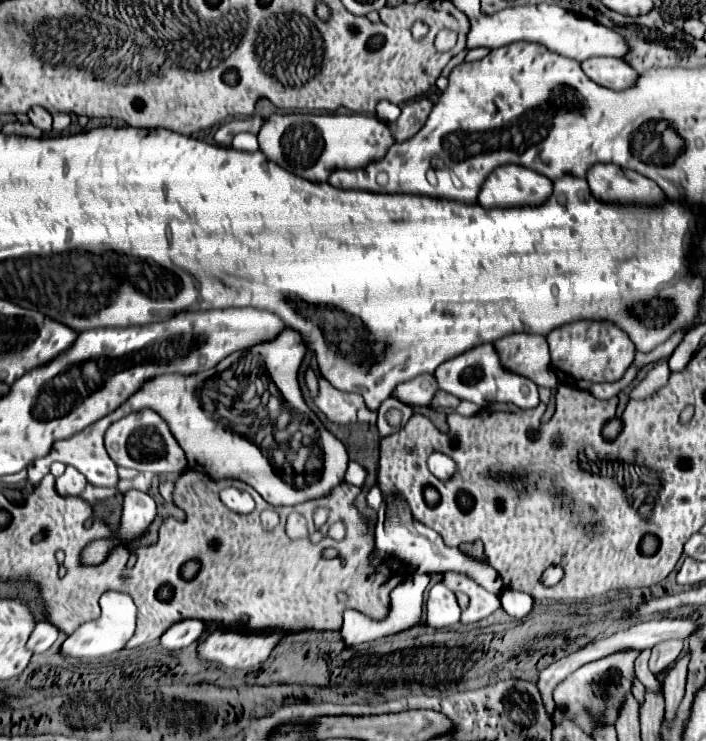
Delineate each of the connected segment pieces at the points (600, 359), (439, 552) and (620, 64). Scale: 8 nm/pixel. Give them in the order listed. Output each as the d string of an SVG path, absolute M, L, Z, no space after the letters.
M577 320L563 324L547 334L551 350L551 368L559 376L559 382L573 388L589 390L599 382L617 382L623 378L627 368L635 358L635 344L631 338L617 328L613 322L595 322L595 320Z
M383 496L381 508L377 512L377 524L375 524L375 542L377 542L377 554L381 558L397 558L403 564L411 566L415 572L459 572L475 580L479 586L483 586L489 592L499 592L503 582L497 570L487 560L477 560L473 556L463 554L459 548L445 546L443 538L413 518L409 504L403 498L397 496Z
M589 58L581 62L581 68L593 82L611 90L627 90L639 78L639 72L621 58Z

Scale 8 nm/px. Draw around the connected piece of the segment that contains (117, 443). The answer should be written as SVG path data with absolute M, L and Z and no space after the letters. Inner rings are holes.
M139 410L139 412L133 412L133 414L127 414L123 416L121 420L113 422L107 432L105 432L105 450L109 454L109 458L117 464L117 466L123 466L123 468L133 468L133 470L139 470L139 472L183 472L187 470L187 458L185 458L185 452L181 450L181 446L177 444L177 440L173 438L173 434L169 432L169 426L167 422L155 412L155 410Z

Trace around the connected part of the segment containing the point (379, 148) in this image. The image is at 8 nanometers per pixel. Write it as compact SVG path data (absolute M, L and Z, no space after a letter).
M273 114L265 120L257 138L261 152L269 160L311 182L327 182L329 174L339 168L365 168L371 160L381 160L395 144L389 126L377 116L365 114Z

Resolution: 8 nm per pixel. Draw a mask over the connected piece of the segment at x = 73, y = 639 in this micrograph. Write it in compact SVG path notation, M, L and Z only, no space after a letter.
M105 592L100 600L101 616L93 622L83 624L77 632L73 632L65 642L63 642L63 654L75 656L75 658L99 658L113 654L125 646L125 642L133 636L135 632L135 614L137 606L133 604L131 596L117 592Z

